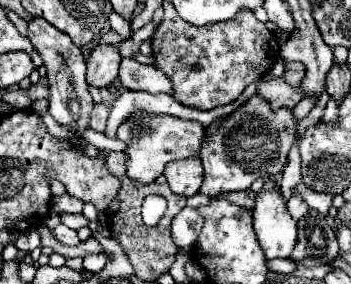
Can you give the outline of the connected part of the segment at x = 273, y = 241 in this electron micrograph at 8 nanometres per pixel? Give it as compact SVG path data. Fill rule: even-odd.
M263 190L255 198L253 226L267 260L289 258L297 244L297 224L291 220L285 200L275 190Z

